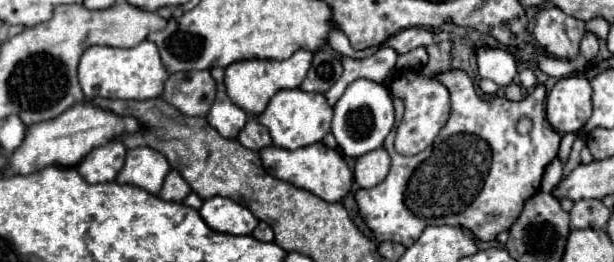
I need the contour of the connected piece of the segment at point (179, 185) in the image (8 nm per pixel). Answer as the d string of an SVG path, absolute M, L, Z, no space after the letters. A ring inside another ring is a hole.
M176 170L168 172L168 176L164 180L164 186L158 192L158 196L162 200L172 200L172 202L182 202L188 194L190 194L190 186L186 184L186 180Z

